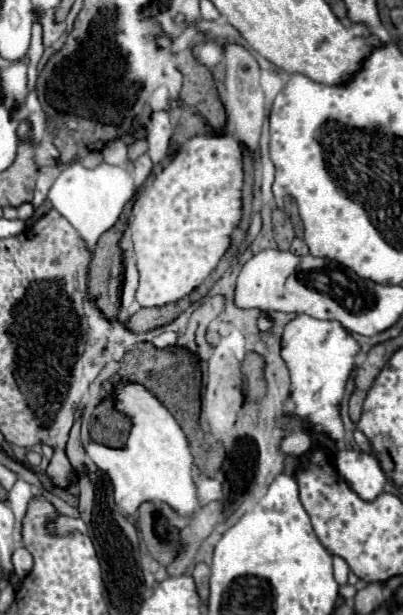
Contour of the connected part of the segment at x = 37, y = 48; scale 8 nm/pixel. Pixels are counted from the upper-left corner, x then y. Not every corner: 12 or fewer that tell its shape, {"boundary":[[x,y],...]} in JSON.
{"boundary":[[33,24],[33,38],[27,58],[37,66],[43,44],[41,44],[41,26]]}

